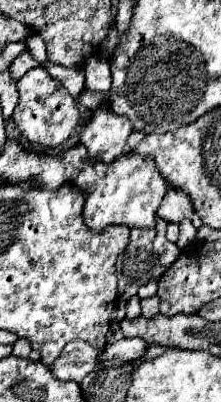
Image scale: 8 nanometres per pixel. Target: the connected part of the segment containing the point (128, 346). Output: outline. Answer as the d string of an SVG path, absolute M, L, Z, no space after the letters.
M121 339L113 345L107 345L103 349L103 357L99 357L99 361L113 359L113 357L123 359L123 361L135 361L145 355L145 349L147 349L147 343L143 339Z

